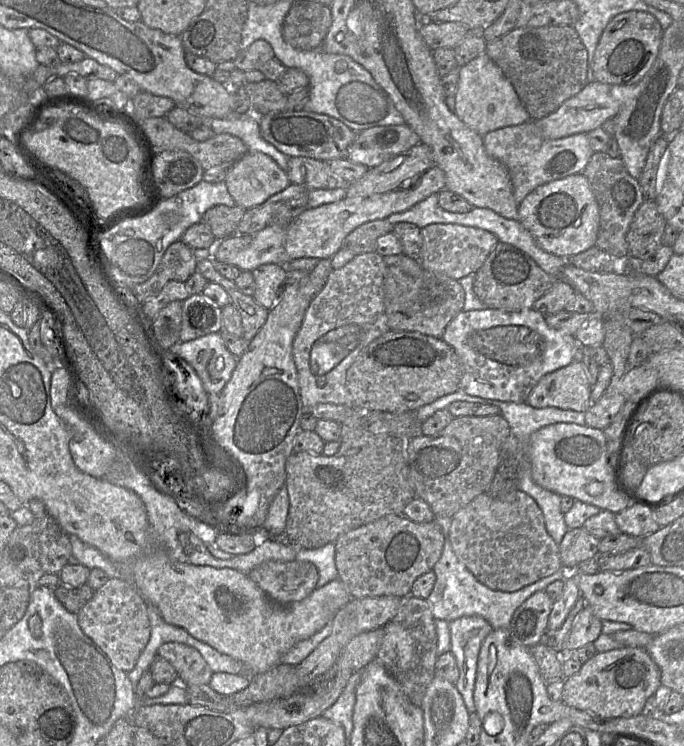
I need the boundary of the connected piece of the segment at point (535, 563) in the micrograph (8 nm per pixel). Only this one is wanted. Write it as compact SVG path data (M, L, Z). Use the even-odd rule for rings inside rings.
M520 490L500 498L494 498L487 492L475 497L452 516L449 540L458 560L475 578L486 580L491 590L515 592L552 575L562 567L559 545L548 534L541 509L532 497Z

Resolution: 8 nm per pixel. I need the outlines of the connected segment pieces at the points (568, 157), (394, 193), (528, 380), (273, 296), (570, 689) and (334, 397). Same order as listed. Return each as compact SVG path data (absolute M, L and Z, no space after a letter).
M532 119L519 125L490 131L483 136L483 143L488 155L507 168L513 186L513 195L518 204L543 184L582 173L594 153L587 133L547 139L541 135L535 120Z
M434 165L399 184L397 188L370 197L345 197L339 201L308 207L287 226L285 250L291 260L302 257L331 258L342 248L345 237L361 224L388 218L391 214L410 209L432 194L445 189L446 179L442 169Z
M533 308L519 311L462 310L449 322L441 338L454 349L462 364L460 391L471 396L513 403L526 402L543 376L572 363L579 357L581 348L573 335L550 327L545 316Z
M264 263L252 271L255 280L254 300L270 310L278 300L287 278L285 265Z
M621 647L605 652L597 652L582 664L581 669L564 679L561 702L578 710L601 717L631 717L641 714L647 699L661 686L658 666L642 647Z
M376 251L357 254L346 265L333 269L323 288L312 298L292 345L301 400L304 408L320 403L352 405L346 374L361 350L390 330L385 314L383 283L387 264Z

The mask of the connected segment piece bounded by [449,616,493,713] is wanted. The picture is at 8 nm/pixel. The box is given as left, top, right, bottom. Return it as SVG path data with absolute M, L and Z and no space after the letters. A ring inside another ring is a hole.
M463 616L449 622L451 650L459 670L455 688L469 713L476 712L473 691L481 644L492 632L491 625L479 616Z

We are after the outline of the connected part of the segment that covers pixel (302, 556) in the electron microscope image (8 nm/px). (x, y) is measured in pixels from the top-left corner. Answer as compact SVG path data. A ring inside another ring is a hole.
M330 542L319 548L300 548L296 560L312 563L318 572L317 587L338 578L335 564L335 543Z

